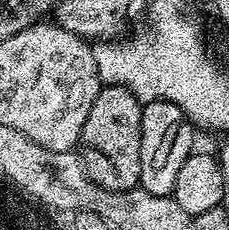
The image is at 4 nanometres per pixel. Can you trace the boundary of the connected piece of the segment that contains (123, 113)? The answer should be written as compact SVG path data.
M102 85L83 124L79 143L79 157L95 184L108 190L132 190L138 185L142 105L126 86Z

